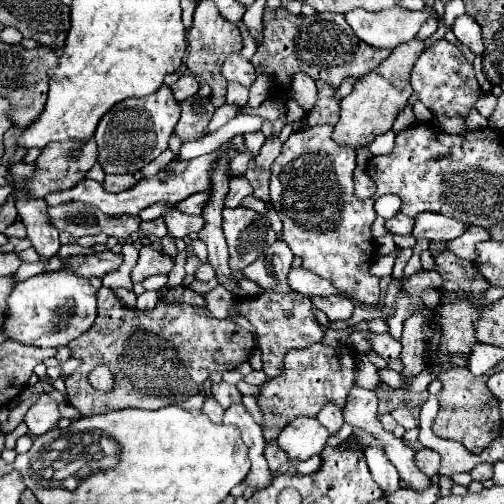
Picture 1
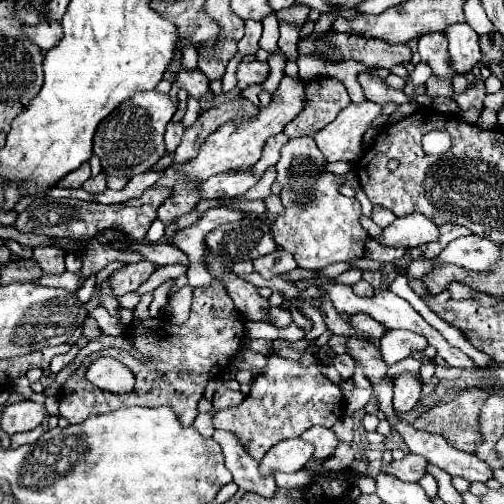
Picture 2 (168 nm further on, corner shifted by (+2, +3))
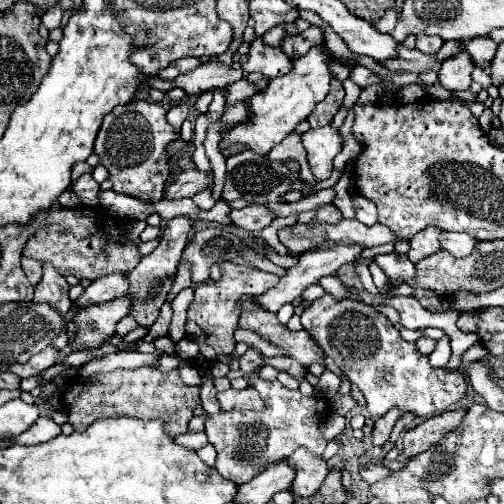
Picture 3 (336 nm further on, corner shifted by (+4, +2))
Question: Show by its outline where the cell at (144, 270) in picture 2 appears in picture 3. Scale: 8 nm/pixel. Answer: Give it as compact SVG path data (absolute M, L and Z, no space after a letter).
M109 274L93 280L85 288L85 292L75 300L75 304L79 308L85 308L99 302L111 302L121 296L125 296L125 274Z

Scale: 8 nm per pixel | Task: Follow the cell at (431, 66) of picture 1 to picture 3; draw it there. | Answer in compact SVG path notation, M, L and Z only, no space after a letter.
M417 34L417 44L415 48L421 52L437 52L443 46L443 40L437 36L429 36L429 34Z

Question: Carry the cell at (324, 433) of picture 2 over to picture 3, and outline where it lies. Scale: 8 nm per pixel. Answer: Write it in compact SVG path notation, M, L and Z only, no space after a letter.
M295 450L289 456L289 466L295 470L295 478L291 482L291 494L295 498L311 498L327 476L327 462L307 450Z

